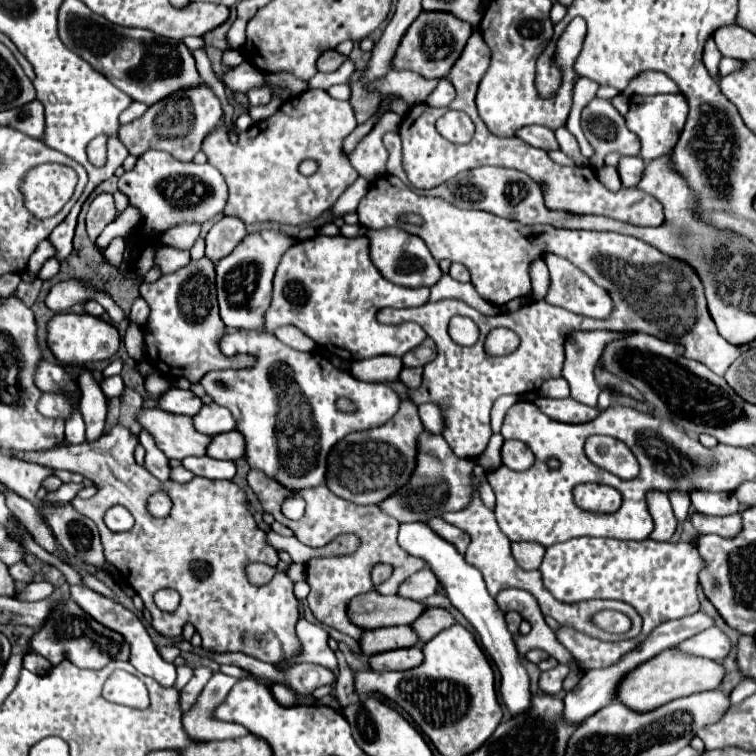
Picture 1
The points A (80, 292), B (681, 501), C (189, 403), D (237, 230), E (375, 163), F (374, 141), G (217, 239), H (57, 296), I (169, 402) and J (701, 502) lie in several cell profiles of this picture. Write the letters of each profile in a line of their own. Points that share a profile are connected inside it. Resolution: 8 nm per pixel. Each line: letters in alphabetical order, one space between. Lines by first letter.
A H
B
C I
D G
E F
J

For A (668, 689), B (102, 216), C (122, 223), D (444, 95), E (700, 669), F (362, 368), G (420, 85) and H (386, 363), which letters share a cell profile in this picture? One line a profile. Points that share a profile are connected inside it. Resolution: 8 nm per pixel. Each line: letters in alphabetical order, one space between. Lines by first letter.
A E
B
C
D
F H
G

